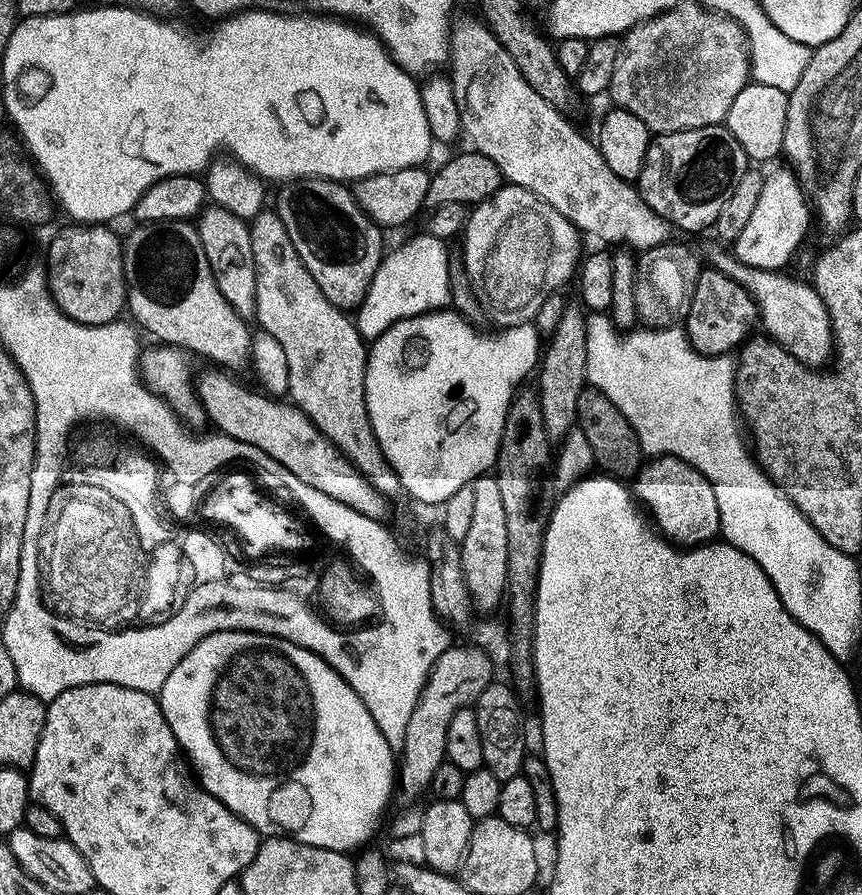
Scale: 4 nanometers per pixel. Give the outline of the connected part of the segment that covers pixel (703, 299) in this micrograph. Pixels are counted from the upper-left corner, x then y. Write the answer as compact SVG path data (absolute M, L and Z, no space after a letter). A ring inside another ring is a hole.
M715 270L707 271L696 280L682 327L696 352L703 356L726 356L735 353L749 339L748 331L757 327L756 299L734 278Z

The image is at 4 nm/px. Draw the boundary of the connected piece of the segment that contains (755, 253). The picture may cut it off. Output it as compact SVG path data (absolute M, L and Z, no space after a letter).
M769 171L765 175L762 194L754 206L754 214L750 217L750 222L746 222L742 234L738 234L734 241L734 255L746 266L769 270L783 269L783 264L799 250L800 243L808 236L810 201L804 195L795 171L787 171Z

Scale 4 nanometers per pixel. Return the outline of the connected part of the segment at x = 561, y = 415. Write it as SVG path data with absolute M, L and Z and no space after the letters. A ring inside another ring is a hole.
M569 303L562 314L562 322L550 333L549 342L538 365L540 372L540 409L549 441L560 442L576 424L578 394L586 386L586 312L579 303Z

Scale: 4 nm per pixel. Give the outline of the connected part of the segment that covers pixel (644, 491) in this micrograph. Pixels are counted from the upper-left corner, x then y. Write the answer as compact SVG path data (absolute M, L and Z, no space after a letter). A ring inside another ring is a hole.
M662 456L648 463L643 465L638 476L641 496L639 499L641 501L648 500L653 514L656 515L657 522L660 523L661 529L659 528L659 531L673 543L685 546L699 546L715 541L720 532L720 507L718 506L718 498L714 498L714 486L710 486L707 478L694 466L681 460L675 460L673 456Z

